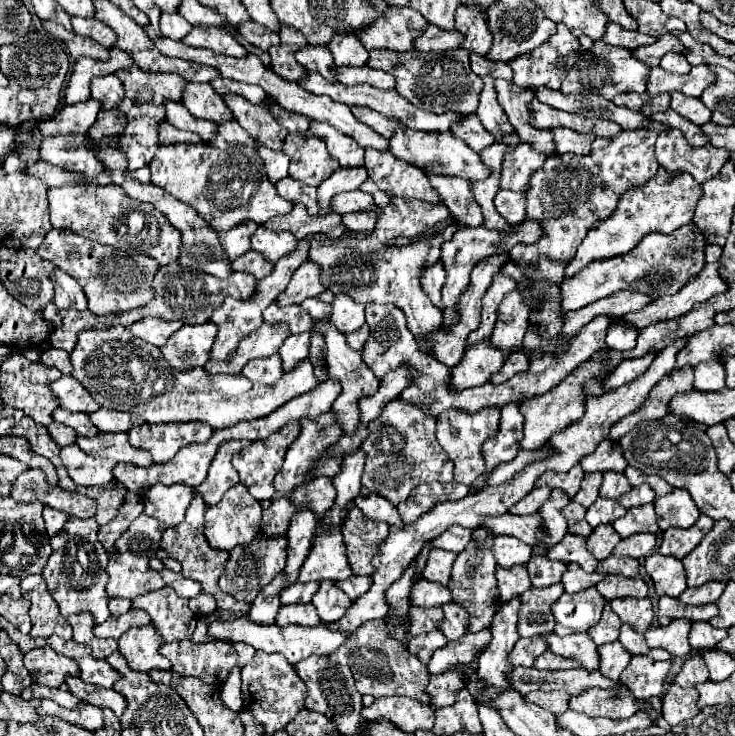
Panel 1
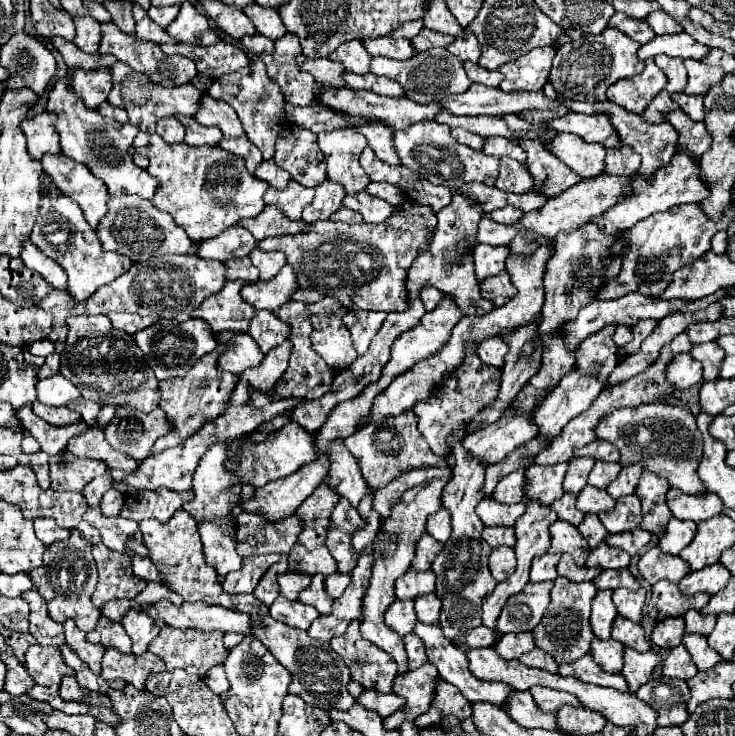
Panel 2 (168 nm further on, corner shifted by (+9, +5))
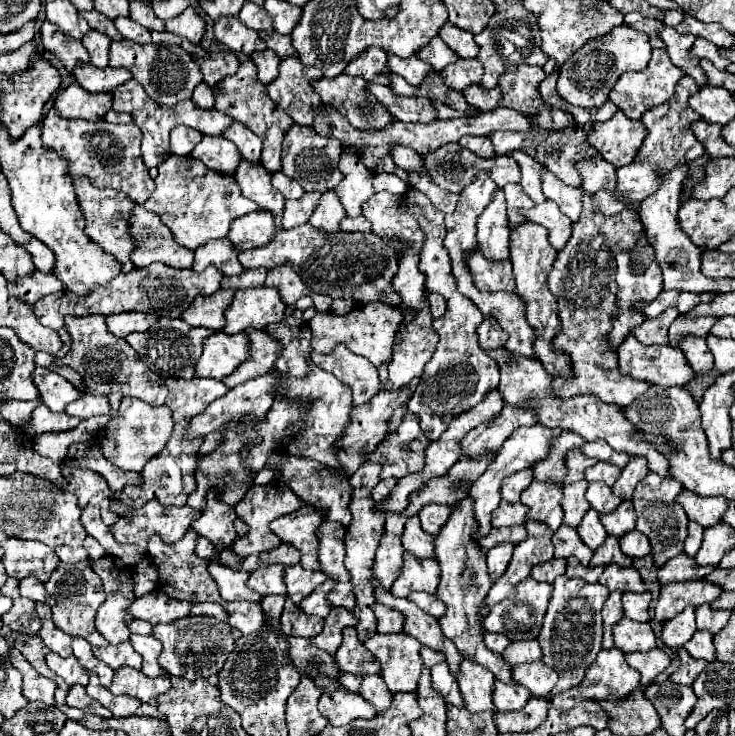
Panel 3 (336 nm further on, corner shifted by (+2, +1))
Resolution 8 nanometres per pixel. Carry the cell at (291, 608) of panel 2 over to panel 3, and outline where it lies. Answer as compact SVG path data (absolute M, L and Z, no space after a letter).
M285 598L285 610L281 614L281 632L285 636L301 636L301 638L313 638L323 628L323 620L319 616L307 616L303 610L291 602L291 598Z

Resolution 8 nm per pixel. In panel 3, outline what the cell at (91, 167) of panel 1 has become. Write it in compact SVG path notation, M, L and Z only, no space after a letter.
M75 178L73 186L75 186L75 194L77 194L77 202L81 206L81 212L85 216L87 238L91 238L91 242L101 246L107 254L117 258L119 266L123 266L121 272L125 272L125 274L131 272L135 268L131 262L131 250L135 248L135 244L129 234L129 218L131 218L131 210L133 210L135 202L131 202L131 198L127 198L127 194L123 194L119 190L113 190L113 188L99 190L87 178Z

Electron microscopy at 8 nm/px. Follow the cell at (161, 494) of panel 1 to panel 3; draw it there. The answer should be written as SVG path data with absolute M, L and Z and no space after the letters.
M149 500L143 508L121 516L111 526L111 534L121 544L143 544L153 534L171 544L187 534L195 518L199 518L199 510L191 506L169 508L159 504L157 500Z

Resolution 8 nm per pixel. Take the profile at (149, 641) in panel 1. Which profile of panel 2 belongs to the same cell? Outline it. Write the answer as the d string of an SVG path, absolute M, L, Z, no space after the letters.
M106 650L102 658L102 678L106 680L124 680L134 688L144 688L148 674L164 672L162 658L156 658L150 652L142 656L120 654L120 650Z

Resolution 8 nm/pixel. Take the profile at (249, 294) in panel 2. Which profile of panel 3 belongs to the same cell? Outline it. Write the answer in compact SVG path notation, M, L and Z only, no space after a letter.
M251 288L237 290L231 306L225 310L225 334L239 334L247 328L263 330L267 324L281 322L285 316L285 304L275 288Z

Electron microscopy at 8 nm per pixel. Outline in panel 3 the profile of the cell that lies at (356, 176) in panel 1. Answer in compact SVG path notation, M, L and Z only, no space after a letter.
M327 192L321 196L319 206L315 208L309 224L323 230L323 232L337 232L339 230L339 222L345 218L345 210L339 202L339 198L335 196L335 192Z

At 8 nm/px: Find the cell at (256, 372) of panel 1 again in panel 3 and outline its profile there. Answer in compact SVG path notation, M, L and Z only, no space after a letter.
M213 332L203 342L203 354L195 364L195 376L199 378L225 378L247 360L249 344L245 332L227 336L225 332Z

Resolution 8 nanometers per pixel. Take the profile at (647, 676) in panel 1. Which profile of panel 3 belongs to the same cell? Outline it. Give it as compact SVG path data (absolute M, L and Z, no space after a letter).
M661 648L647 652L629 652L625 654L625 660L641 674L641 686L649 686L657 678L657 674L661 674L671 662L667 652L663 652Z

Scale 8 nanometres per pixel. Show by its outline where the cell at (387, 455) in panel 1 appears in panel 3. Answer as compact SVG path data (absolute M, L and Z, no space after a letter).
M407 412L399 432L389 436L377 450L369 452L367 458L375 462L383 462L381 478L403 478L407 474L423 470L425 448L431 440L419 428L419 416Z

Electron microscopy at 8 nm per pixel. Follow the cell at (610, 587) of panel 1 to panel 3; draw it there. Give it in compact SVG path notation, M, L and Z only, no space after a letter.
M609 564L605 572L599 576L599 582L607 586L609 590L621 590L621 592L643 592L645 590L645 584L635 566L621 568L621 566Z

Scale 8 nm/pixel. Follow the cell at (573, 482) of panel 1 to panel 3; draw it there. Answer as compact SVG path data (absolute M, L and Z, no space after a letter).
M531 482L531 486L521 494L521 502L529 508L525 522L543 522L551 530L559 530L563 524L561 486Z

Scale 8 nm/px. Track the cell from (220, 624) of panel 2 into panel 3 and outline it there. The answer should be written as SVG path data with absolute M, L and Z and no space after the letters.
M151 590L149 594L143 594L139 598L135 598L135 602L131 606L127 606L127 612L133 618L141 618L151 622L153 626L159 622L173 622L177 618L185 618L189 616L193 602L185 602L185 600L169 600L167 594Z

